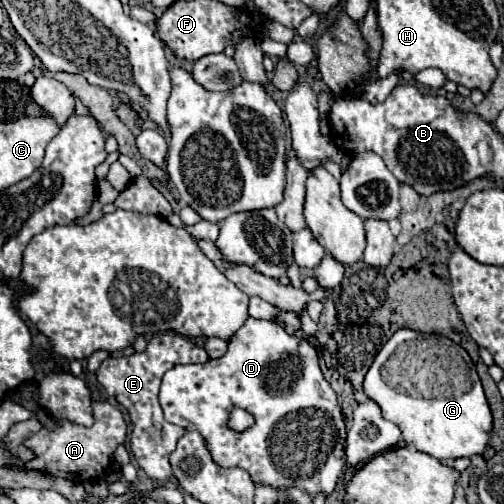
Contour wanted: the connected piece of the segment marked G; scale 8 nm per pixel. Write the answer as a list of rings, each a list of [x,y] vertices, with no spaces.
[[[400,328],[376,354],[370,370],[364,376],[364,392],[382,410],[382,416],[402,430],[408,446],[430,454],[438,460],[456,460],[462,456],[482,454],[492,432],[492,412],[486,402],[480,378],[468,352],[446,336],[424,334],[410,328]]]

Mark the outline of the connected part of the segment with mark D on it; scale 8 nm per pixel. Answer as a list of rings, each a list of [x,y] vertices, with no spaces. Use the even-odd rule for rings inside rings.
[[[248,318],[244,322],[244,326],[228,340],[228,350],[222,358],[218,360],[208,360],[204,364],[180,364],[180,366],[174,366],[170,368],[164,378],[162,378],[162,410],[164,410],[164,418],[176,426],[182,426],[184,430],[196,430],[202,434],[204,442],[206,442],[206,448],[210,450],[212,454],[212,460],[222,466],[222,468],[232,468],[232,466],[238,466],[242,470],[246,470],[252,478],[254,484],[266,484],[266,486],[272,486],[272,488],[300,488],[304,490],[308,496],[316,496],[316,494],[332,494],[340,476],[342,476],[342,470],[346,466],[346,458],[344,458],[344,442],[346,442],[346,424],[344,424],[344,416],[342,416],[342,408],[338,404],[338,398],[336,398],[336,392],[330,388],[330,384],[326,382],[322,370],[320,370],[320,360],[318,360],[318,350],[302,340],[302,338],[296,338],[296,336],[290,336],[280,324],[276,322],[268,322],[268,320],[258,320],[258,318]],[[232,408],[242,408],[246,412],[250,412],[254,416],[254,424],[250,428],[246,428],[244,432],[236,432],[228,426],[228,418],[230,418],[230,410]]]

